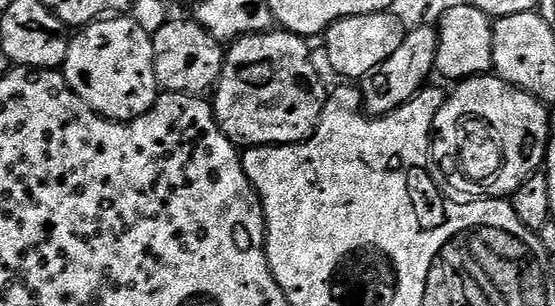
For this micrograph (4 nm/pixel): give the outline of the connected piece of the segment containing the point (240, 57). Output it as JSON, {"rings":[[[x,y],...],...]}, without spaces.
{"rings":[[[269,31],[238,37],[227,46],[224,70],[214,86],[214,112],[220,129],[233,145],[294,145],[315,133],[324,110],[326,88],[316,74],[308,45],[296,33]]]}

